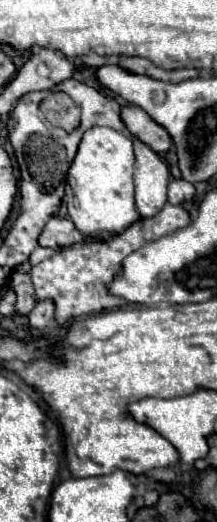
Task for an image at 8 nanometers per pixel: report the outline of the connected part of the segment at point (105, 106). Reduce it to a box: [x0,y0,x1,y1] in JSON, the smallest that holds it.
[52,78,125,134]

